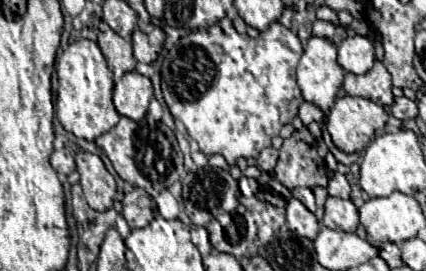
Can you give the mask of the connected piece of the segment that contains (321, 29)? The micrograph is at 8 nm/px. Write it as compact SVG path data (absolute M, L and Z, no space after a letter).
M317 19L315 25L313 25L313 35L315 37L325 37L327 41L333 39L333 31L335 31L335 25L331 25L327 21L321 21L321 19Z

